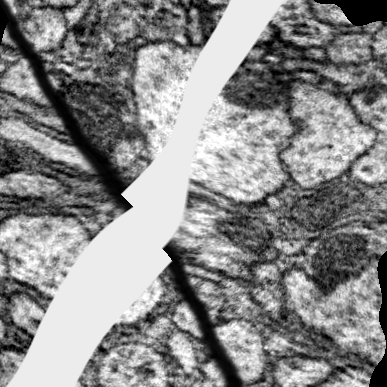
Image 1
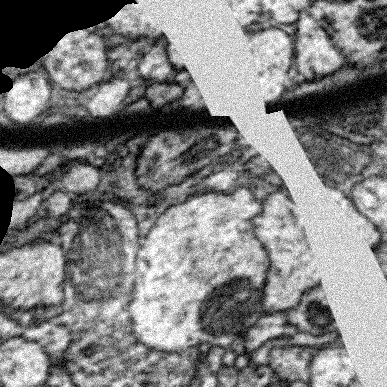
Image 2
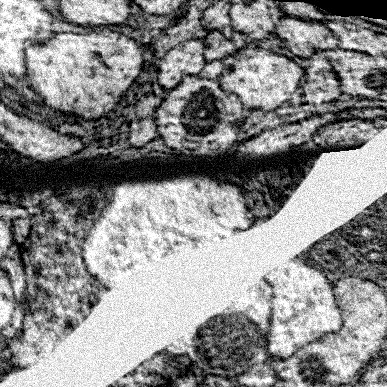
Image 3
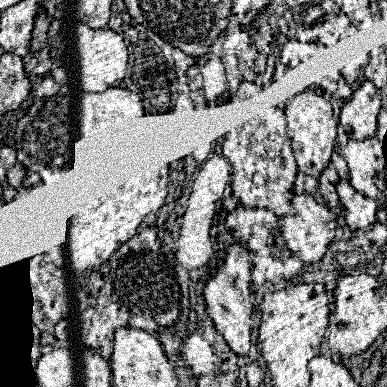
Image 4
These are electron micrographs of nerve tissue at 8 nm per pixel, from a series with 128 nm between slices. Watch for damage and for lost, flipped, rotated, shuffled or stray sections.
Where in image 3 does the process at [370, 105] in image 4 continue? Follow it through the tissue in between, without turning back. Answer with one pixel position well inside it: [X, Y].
[301, 37]

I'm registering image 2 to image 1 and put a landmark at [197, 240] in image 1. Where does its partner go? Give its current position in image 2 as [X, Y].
[138, 165]

